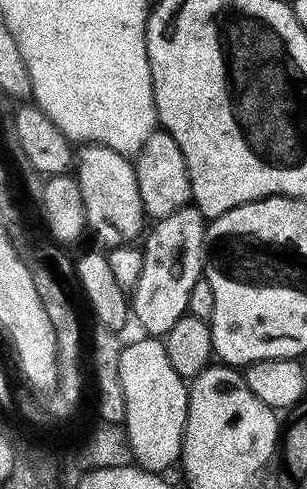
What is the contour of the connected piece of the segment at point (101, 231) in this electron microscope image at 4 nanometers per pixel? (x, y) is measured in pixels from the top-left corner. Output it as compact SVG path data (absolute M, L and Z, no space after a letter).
M85 145L80 149L82 151L78 150L75 155L75 178L83 193L88 230L94 231L109 247L129 243L132 239L140 240L146 230L147 216L139 193L134 164L110 147Z

